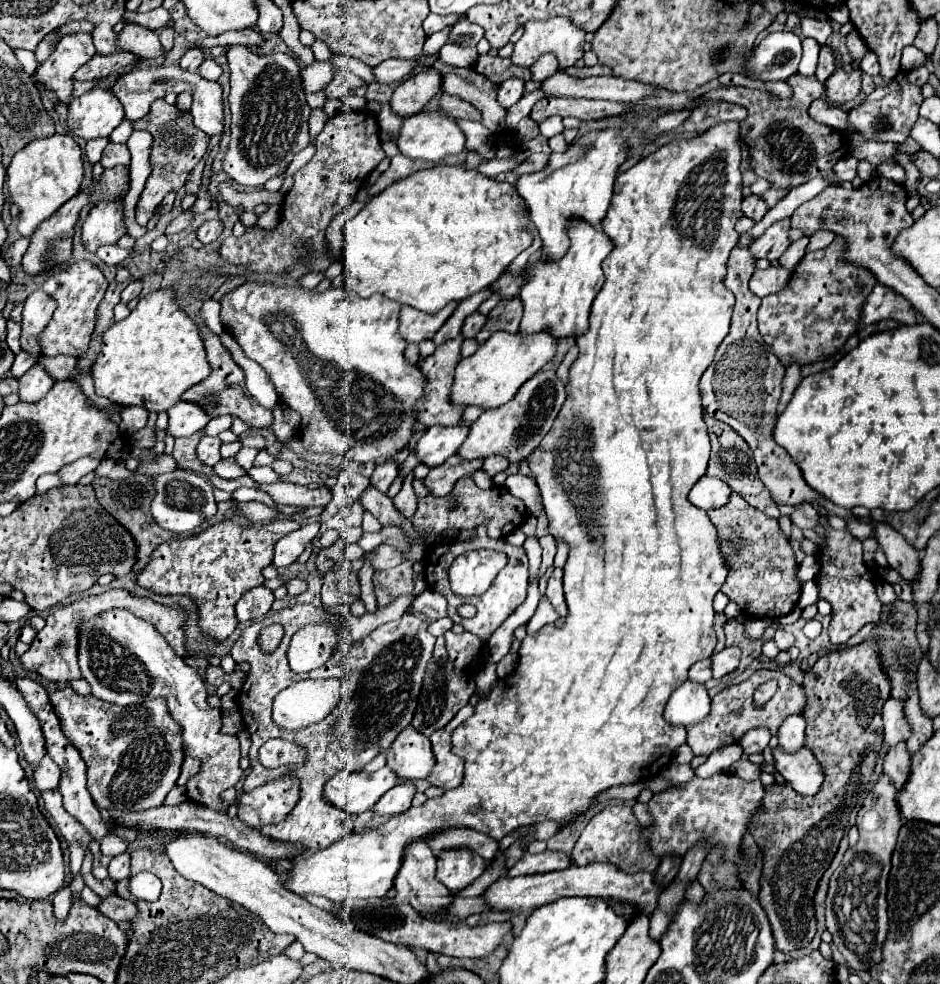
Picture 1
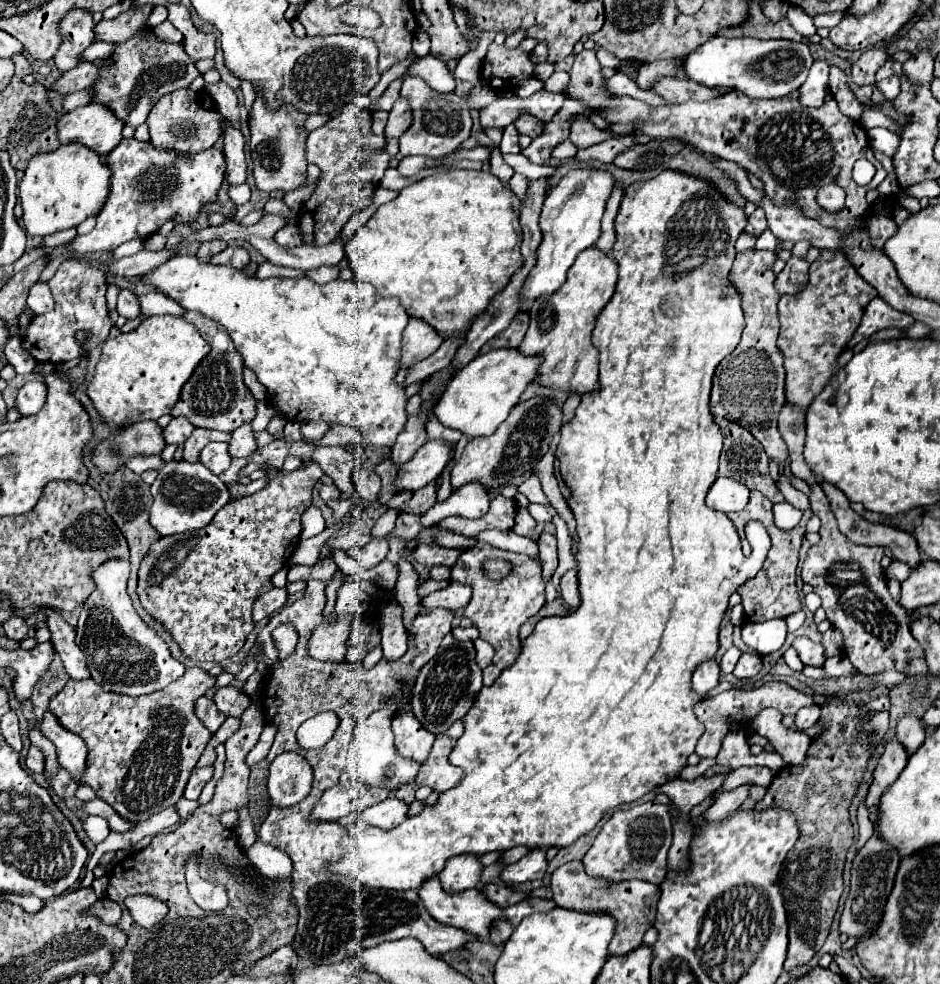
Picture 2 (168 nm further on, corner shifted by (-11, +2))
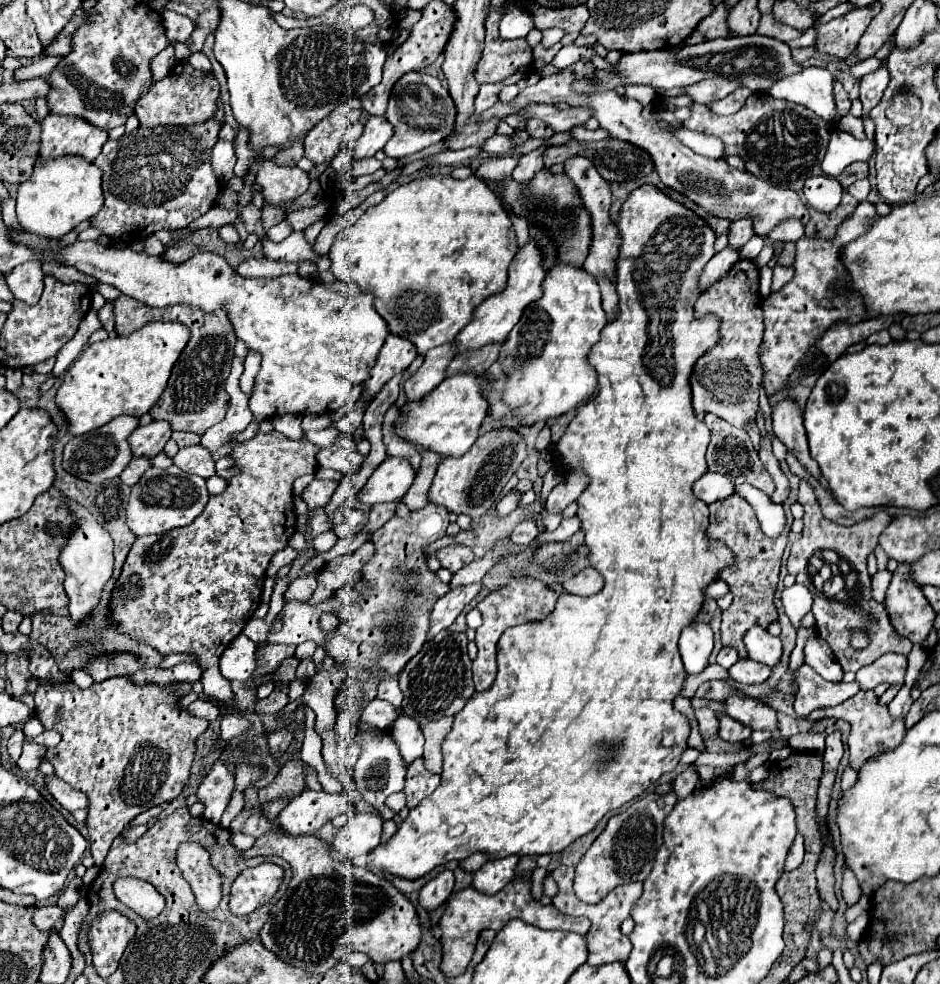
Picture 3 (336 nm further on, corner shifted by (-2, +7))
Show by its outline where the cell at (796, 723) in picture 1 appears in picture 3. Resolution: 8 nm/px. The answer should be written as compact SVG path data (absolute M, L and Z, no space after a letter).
M803 665L797 671L797 683L799 683L799 691L795 695L795 713L799 717L807 717L813 709L819 707L839 705L861 689L857 681L831 685L829 681L823 681L823 677L817 675L809 665Z

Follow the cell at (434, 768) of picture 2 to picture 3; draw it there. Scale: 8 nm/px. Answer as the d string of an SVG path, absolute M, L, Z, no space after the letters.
M417 759L409 769L407 769L407 777L405 777L405 787L403 793L407 797L407 807L413 809L417 803L421 803L425 797L429 797L435 787L439 787L441 777L427 773L423 759Z

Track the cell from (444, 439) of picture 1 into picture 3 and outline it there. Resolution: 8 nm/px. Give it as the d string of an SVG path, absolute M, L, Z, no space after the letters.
M387 457L367 479L361 491L355 493L355 499L365 505L399 501L415 479L413 467L405 459Z

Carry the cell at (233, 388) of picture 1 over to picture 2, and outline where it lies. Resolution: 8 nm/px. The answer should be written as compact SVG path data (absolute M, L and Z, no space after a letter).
M186 312L184 320L192 322L200 330L204 340L212 346L212 350L210 350L208 358L204 358L204 362L196 368L196 372L186 382L186 386L182 388L180 400L176 402L176 406L172 408L170 414L172 416L182 414L190 422L194 422L194 426L214 428L214 430L224 430L224 432L232 432L238 426L252 422L256 416L256 398L252 396L252 392L248 390L248 386L242 380L244 362L242 362L238 350L234 348L232 338L228 336L228 332L224 332L224 326L218 326L218 322L206 318L200 312Z

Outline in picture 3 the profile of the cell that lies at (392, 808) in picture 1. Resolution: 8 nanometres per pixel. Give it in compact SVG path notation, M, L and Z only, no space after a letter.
M357 813L347 823L347 827L335 835L335 839L331 841L331 849L343 853L349 859L369 855L375 849L375 845L379 845L381 825L383 825L381 817Z

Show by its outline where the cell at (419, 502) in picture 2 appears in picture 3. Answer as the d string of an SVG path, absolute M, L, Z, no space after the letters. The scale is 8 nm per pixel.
M383 503L383 505L373 505L371 511L369 511L369 519L367 523L363 525L363 533L373 533L375 529L379 529L387 519L393 517L395 513L395 505L397 503Z

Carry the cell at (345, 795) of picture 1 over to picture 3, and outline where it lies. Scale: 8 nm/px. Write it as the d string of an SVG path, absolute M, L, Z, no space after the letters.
M305 789L277 815L275 823L287 835L309 835L321 829L335 815L347 811L351 811L351 803L345 793L331 795L325 791Z

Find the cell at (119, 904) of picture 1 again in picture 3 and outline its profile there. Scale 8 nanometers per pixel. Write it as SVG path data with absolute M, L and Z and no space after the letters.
M59 905L41 907L41 909L37 909L35 915L33 915L33 923L39 925L41 931L49 931L49 929L53 929L55 921L57 921L61 915L63 915L63 909L61 909Z

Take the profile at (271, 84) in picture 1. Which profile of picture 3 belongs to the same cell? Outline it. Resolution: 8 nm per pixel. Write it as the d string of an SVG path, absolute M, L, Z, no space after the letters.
M255 153L255 163L251 169L257 171L255 181L263 187L263 197L271 205L281 205L283 201L297 199L309 189L309 175L301 171L299 167L279 167L273 161L263 161L257 163L257 153Z

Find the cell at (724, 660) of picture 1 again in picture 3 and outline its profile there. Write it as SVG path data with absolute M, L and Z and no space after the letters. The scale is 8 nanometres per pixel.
M739 659L731 669L729 669L729 675L733 681L737 683L743 683L743 685L761 685L763 681L769 679L771 675L771 669L763 663L757 663L753 659Z

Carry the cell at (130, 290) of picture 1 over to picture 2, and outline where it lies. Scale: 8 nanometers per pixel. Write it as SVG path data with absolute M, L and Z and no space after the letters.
M124 288L120 294L118 294L118 312L120 316L126 316L128 320L136 318L140 314L140 304L138 304L138 294L130 288Z

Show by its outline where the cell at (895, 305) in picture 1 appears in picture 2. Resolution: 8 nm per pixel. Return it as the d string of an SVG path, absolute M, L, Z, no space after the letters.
M876 296L866 306L864 318L862 318L856 334L852 336L848 348L856 346L864 338L872 336L876 330L882 330L882 328L906 328L912 322L914 322L914 318L910 318L908 314L902 314L900 310L892 310L892 306L888 306L888 302L884 302L880 296Z

